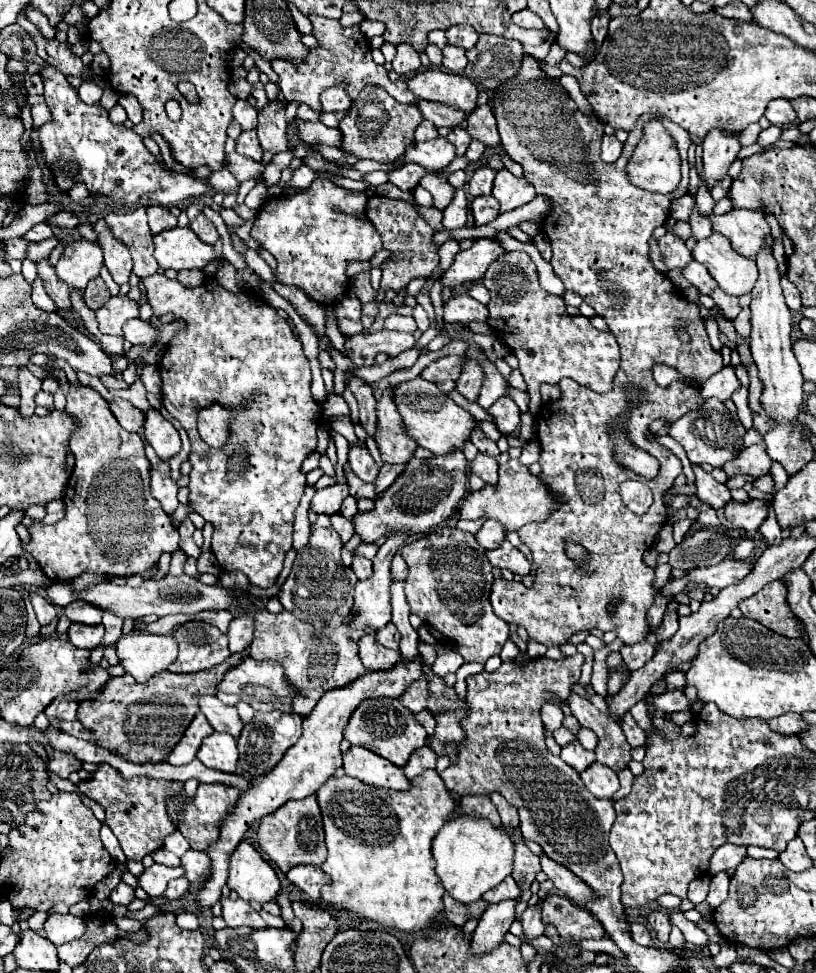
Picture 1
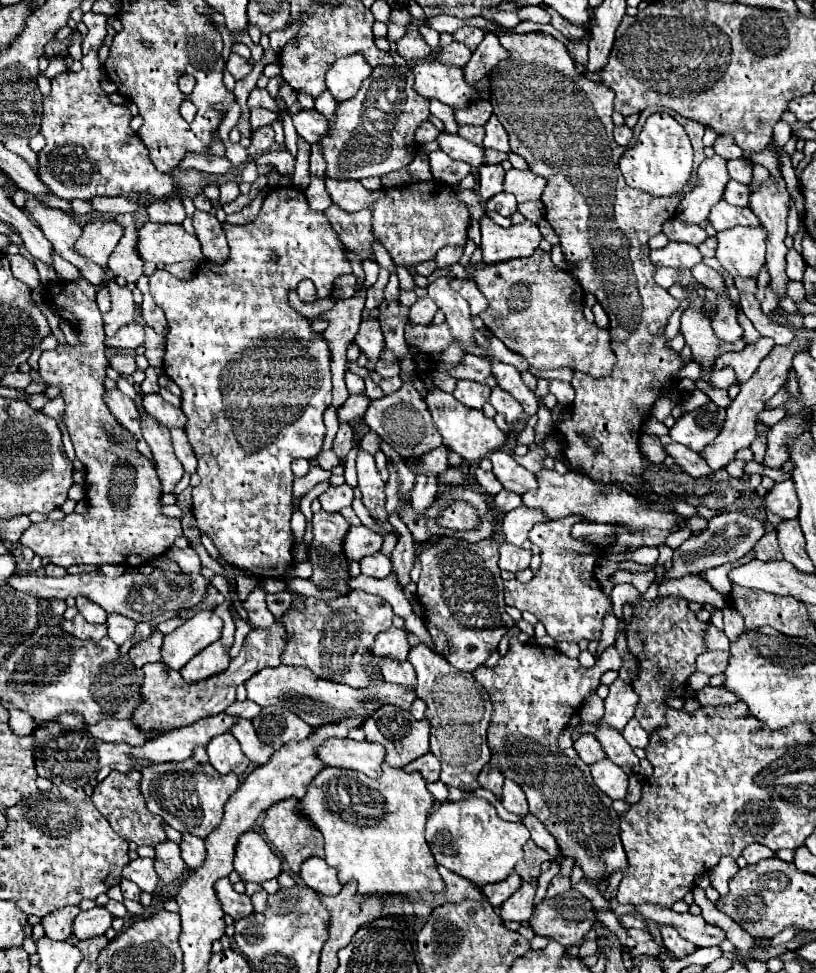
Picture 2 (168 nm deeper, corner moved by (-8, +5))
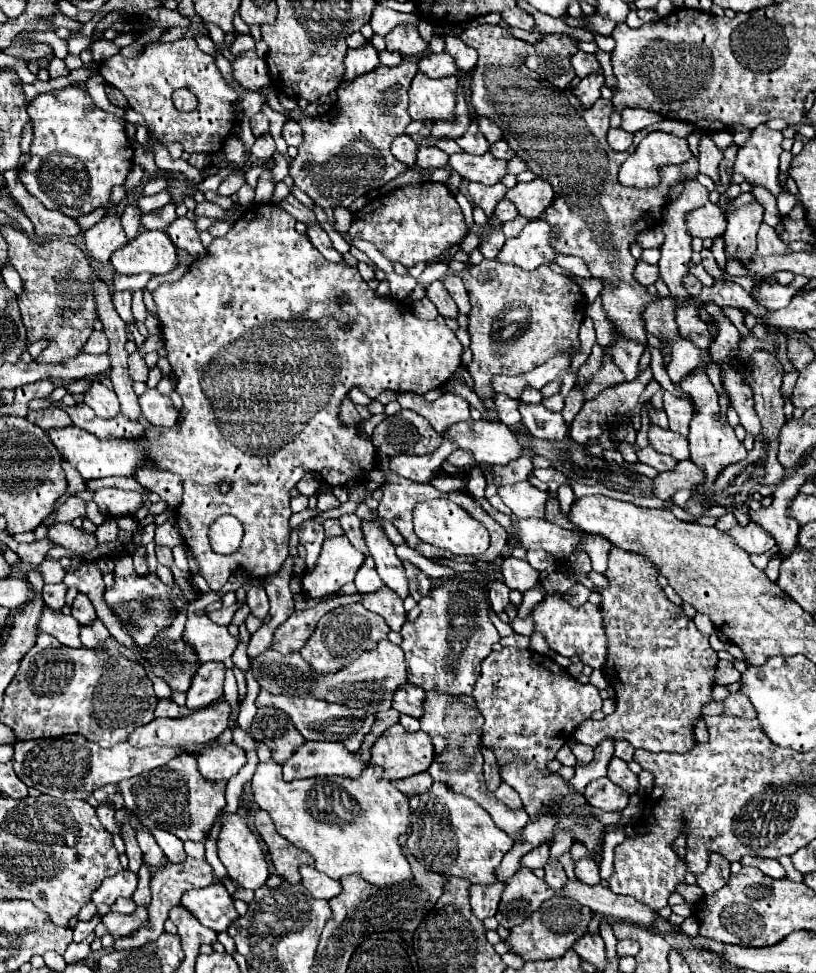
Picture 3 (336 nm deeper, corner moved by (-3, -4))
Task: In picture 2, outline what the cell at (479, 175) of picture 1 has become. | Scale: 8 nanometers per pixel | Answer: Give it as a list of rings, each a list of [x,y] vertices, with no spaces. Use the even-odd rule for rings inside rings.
[[[484,164],[480,168],[480,182],[478,182],[478,194],[482,196],[482,200],[490,200],[492,196],[496,196],[498,192],[502,192],[502,184],[504,184],[504,168],[498,166],[490,166]]]

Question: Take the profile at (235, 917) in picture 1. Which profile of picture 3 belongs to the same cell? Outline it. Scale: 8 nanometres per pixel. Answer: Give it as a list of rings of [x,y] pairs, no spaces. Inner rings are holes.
[[[217,819],[213,829],[209,831],[209,837],[205,839],[205,857],[207,857],[207,863],[213,867],[215,881],[203,889],[191,889],[181,897],[183,907],[187,907],[205,927],[211,927],[217,933],[227,931],[229,925],[235,923],[239,917],[239,913],[233,907],[233,899],[223,885],[223,879],[227,877],[227,869],[223,867],[223,863],[219,863],[219,857],[217,857],[219,827],[221,827],[221,821]]]

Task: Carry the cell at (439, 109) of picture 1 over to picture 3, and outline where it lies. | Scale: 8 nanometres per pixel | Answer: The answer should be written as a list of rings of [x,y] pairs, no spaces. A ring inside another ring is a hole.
[[[475,117],[475,121],[477,121],[477,125],[479,125],[479,131],[487,137],[487,141],[489,143],[495,143],[495,141],[499,141],[501,139],[501,129],[491,121],[491,119],[487,119],[487,117]]]

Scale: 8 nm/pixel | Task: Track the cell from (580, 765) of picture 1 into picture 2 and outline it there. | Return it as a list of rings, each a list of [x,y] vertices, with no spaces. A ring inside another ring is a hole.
[[[582,734],[576,742],[574,742],[574,750],[580,754],[580,758],[590,766],[602,758],[606,758],[600,742],[592,736],[592,734]]]

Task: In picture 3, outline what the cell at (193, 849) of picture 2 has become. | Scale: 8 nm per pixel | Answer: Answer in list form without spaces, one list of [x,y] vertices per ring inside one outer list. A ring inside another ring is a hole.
[[[151,831],[155,841],[159,843],[159,847],[163,849],[163,853],[167,855],[167,859],[171,863],[183,863],[183,859],[187,857],[185,855],[185,849],[183,849],[183,841],[177,839],[175,835],[171,835],[169,831]]]

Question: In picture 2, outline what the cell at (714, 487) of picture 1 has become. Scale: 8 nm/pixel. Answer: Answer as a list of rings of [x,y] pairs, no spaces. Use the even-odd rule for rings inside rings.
[[[666,444],[664,446],[664,452],[666,456],[670,456],[674,460],[674,464],[678,468],[682,468],[682,472],[694,476],[694,478],[702,478],[702,476],[708,476],[712,470],[708,468],[708,464],[692,450],[688,450],[684,444]]]

